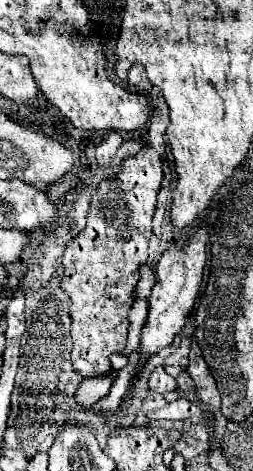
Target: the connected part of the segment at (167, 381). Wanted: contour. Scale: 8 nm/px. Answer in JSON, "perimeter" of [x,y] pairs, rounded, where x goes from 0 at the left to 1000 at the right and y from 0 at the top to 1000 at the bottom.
{"perimeter":[[[621,779],[589,800],[589,826],[605,834],[668,834],[668,830],[692,830],[692,822],[700,822],[692,800],[660,796],[644,779]]]}

